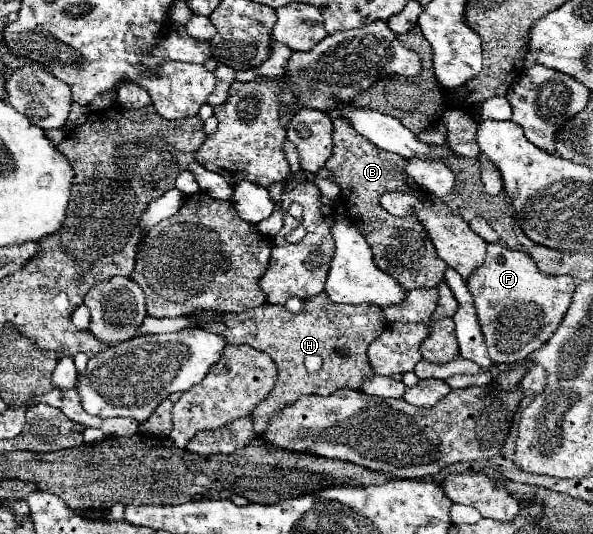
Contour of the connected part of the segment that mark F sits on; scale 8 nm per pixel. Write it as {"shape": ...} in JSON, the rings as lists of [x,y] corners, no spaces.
{"shape":[[[500,243],[486,245],[486,261],[466,279],[474,297],[478,321],[494,363],[516,363],[540,349],[564,319],[576,281],[572,277],[540,277],[534,261],[522,251],[510,251]]]}

